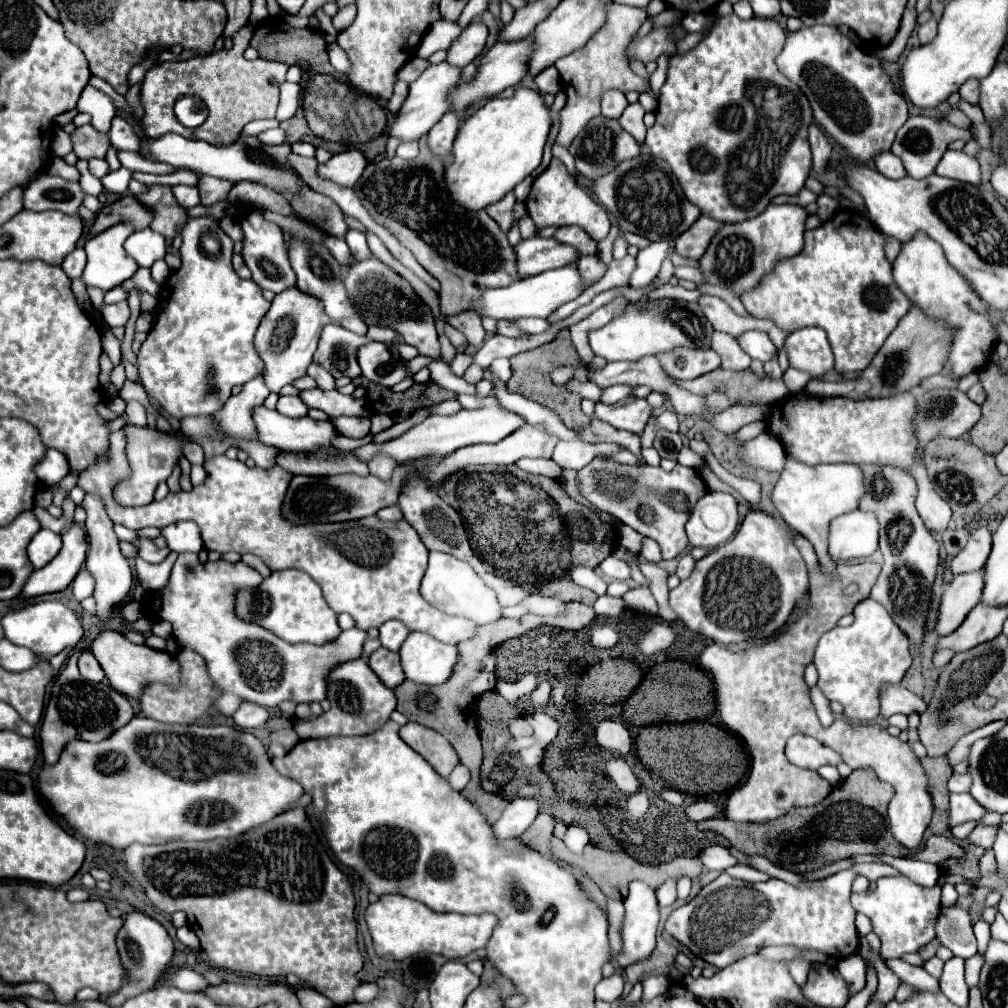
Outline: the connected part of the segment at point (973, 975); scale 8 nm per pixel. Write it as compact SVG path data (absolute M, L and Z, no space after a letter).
M972 956L972 962L966 962L966 982L970 986L976 986L978 984L978 974L980 974L980 968L982 968L982 956Z

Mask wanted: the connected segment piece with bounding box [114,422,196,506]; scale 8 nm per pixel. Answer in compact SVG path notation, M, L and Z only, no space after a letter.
M128 422L122 430L126 432L126 458L128 458L128 464L130 464L130 474L114 486L114 500L122 506L146 506L146 504L152 502L156 486L162 480L168 480L174 466L178 466L180 458L184 456L182 446L188 440L196 442L196 438L192 438L192 436L180 432L180 430L166 434L166 432L160 432L160 430L152 430L148 426L144 426L144 428L134 426L132 422Z

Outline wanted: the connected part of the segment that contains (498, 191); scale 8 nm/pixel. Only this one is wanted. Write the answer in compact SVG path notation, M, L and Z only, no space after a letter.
M516 88L514 96L508 100L490 98L478 112L474 112L458 128L452 160L444 172L444 188L448 190L450 200L462 204L462 208L466 208L468 212L480 212L486 210L490 204L498 202L506 192L512 192L516 184L520 184L528 174L532 174L540 166L550 124L552 124L550 112L540 92L528 88Z

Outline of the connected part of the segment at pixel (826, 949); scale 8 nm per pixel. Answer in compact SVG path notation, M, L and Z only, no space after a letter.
M842 870L842 874L828 876L824 880L812 880L806 886L792 886L784 880L770 878L768 882L748 884L728 874L720 874L714 882L704 886L696 898L688 904L676 908L666 920L666 930L684 946L690 948L698 958L714 964L716 968L726 968L742 956L750 956L766 946L794 946L796 950L816 950L830 958L848 958L858 952L860 940L854 926L856 910L850 904L850 886L856 878L854 870Z

